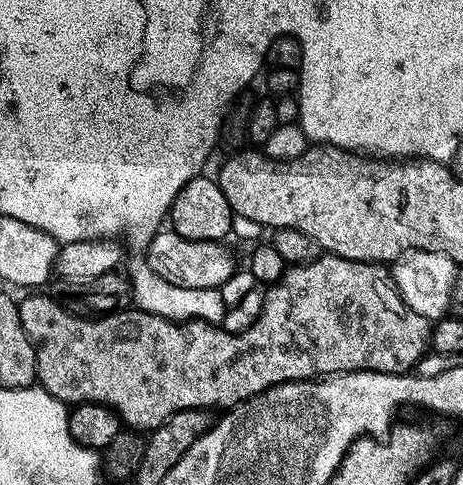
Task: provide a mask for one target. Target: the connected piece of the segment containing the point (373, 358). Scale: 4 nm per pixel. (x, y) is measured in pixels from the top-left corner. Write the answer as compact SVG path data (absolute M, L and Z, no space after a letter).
M324 253L311 262L288 265L284 269L283 275L275 283L266 287L261 316L257 316L255 323L249 328L245 328L245 332L236 334L230 334L223 329L222 325L212 324L207 320L173 322L170 318L162 318L149 313L148 310L138 308L120 310L118 314L81 318L77 314L68 314L65 308L61 308L61 304L57 304L46 293L31 292L28 294L31 294L28 298L20 297L18 299L17 305L21 324L25 328L25 336L29 336L35 349L35 377L38 385L42 386L44 390L48 390L53 397L61 400L64 404L96 402L102 406L108 406L110 410L114 410L118 414L120 423L124 427L135 432L150 432L183 410L207 410L212 408L211 406L223 406L222 408L240 406L245 400L265 392L271 386L286 382L302 382L304 378L316 379L328 374L348 374L354 370L372 370L382 374L406 374L417 365L424 354L428 353L429 343L433 338L432 323L426 318L417 316L417 312L413 312L413 308L409 308L405 304L398 288L395 287L392 271L386 265L374 262L350 262L328 253Z

